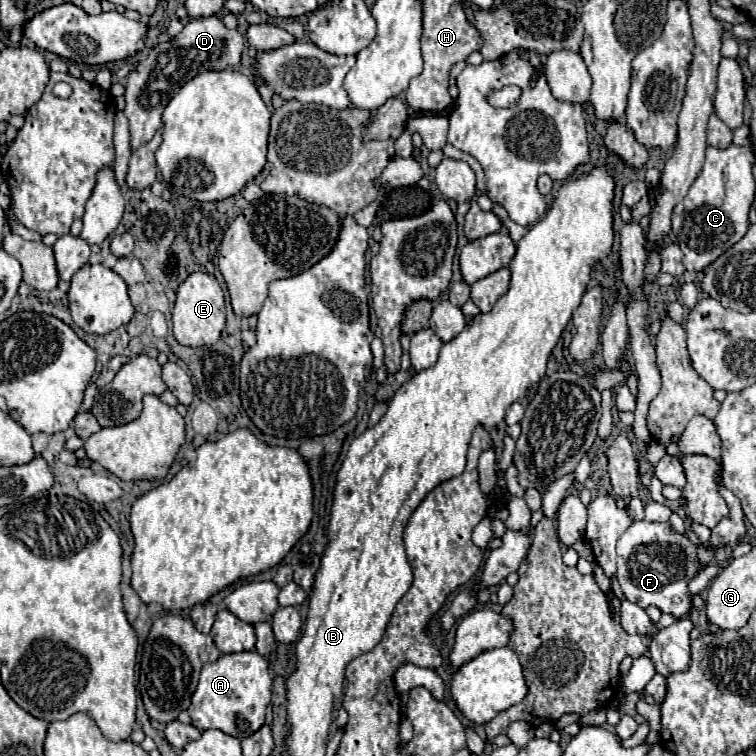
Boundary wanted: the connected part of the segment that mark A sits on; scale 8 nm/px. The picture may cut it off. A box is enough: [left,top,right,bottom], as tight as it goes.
[188,652,272,740]

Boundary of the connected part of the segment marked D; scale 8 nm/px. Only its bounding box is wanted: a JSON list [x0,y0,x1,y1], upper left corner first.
[124,16,244,148]

